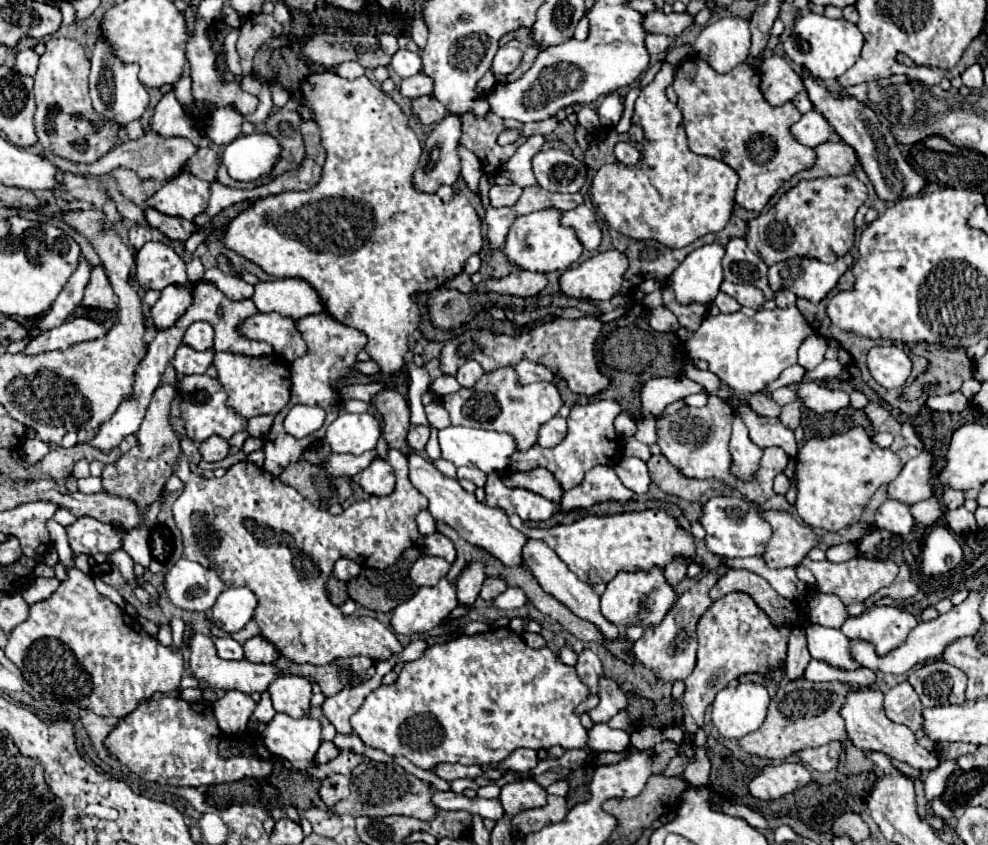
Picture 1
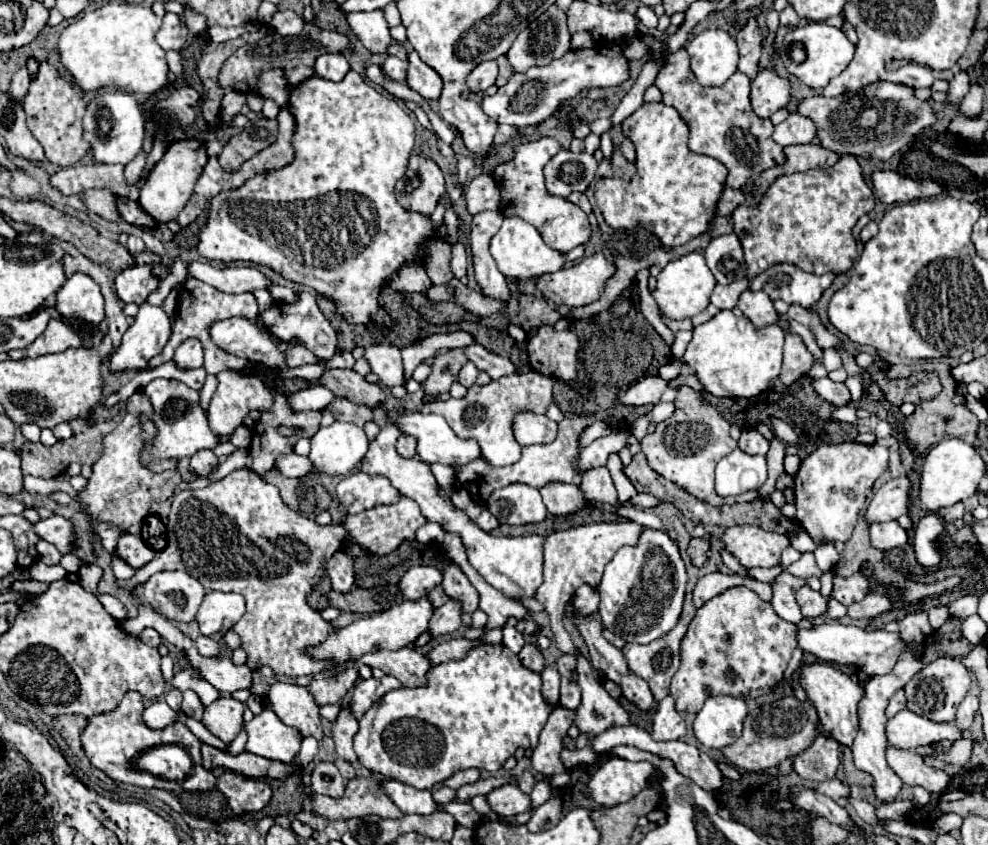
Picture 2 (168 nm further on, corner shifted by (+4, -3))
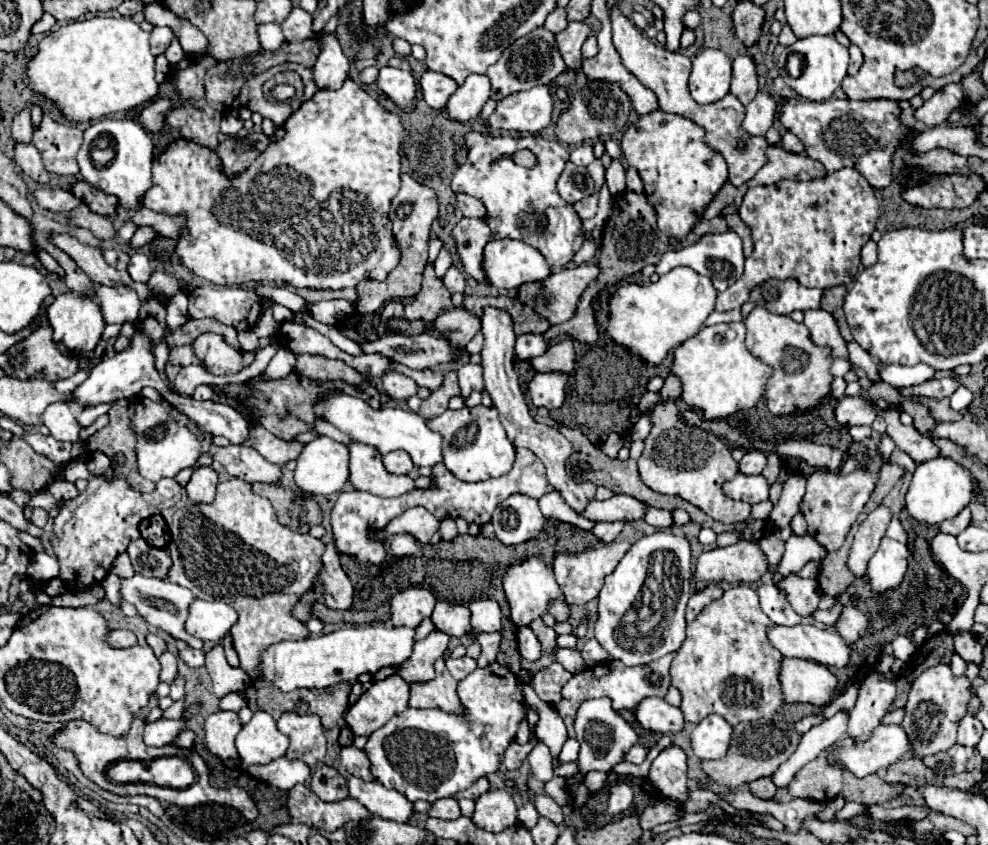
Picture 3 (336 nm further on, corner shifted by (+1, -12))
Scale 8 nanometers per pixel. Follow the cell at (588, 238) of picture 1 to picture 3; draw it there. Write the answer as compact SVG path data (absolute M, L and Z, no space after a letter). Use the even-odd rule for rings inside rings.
M478 132L466 134L466 144L470 148L468 162L454 174L452 190L484 202L488 210L486 222L494 238L522 240L540 250L552 268L564 268L586 240L580 216L556 192L556 180L568 162L568 150L562 148L558 140L544 140L540 136L524 136L516 140L510 136L492 138ZM522 148L534 150L538 158L534 168L518 166L508 158Z

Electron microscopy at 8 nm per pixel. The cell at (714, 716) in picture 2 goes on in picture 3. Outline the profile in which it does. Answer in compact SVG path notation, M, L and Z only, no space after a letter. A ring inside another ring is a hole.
M718 714L706 716L692 730L692 750L700 760L716 760L726 756L732 738L732 726Z

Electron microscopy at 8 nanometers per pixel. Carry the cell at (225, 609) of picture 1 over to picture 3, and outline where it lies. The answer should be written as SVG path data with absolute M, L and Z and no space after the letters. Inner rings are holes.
M194 600L186 620L186 630L204 642L218 644L222 636L230 632L236 620L238 612L226 602Z

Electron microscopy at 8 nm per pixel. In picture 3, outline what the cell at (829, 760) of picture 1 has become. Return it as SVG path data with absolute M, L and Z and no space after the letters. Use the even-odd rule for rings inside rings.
M826 752L808 762L790 782L788 794L794 798L810 798L818 802L830 802L842 788L842 770L826 764Z

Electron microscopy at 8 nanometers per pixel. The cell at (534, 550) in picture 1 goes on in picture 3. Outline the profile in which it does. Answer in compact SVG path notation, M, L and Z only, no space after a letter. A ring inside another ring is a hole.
M644 698L636 710L634 710L638 722L642 724L642 728L646 730L654 730L654 732L680 732L684 726L684 718L680 708L670 706L666 700L662 698Z

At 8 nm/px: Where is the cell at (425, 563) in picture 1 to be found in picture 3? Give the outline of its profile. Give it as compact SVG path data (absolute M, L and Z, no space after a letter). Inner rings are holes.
M410 586L400 590L392 600L392 624L416 628L426 616L432 614L436 596L426 586Z

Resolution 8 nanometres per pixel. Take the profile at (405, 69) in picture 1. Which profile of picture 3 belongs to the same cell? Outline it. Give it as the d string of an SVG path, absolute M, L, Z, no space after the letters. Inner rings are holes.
M384 66L380 68L378 76L378 88L394 100L402 110L410 110L416 94L416 80L410 72L404 72L400 68Z

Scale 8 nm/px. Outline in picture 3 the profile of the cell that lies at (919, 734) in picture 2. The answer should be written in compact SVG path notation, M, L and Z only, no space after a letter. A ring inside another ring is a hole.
M882 724L874 730L868 742L856 744L850 738L840 740L834 764L838 764L840 768L848 768L854 776L862 778L882 772L890 764L912 754L914 750L910 738L906 736L906 730L900 724Z

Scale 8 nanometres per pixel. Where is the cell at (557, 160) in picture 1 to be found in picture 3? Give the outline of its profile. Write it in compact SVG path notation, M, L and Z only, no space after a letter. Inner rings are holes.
M568 162L564 172L558 178L558 194L568 204L574 204L586 196L592 196L594 194L594 180L590 178L586 166L576 166L576 164Z

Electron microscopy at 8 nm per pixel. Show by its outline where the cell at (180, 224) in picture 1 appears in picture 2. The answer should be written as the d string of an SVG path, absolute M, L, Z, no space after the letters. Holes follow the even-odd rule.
M117 197L117 211L123 221L133 223L133 225L143 225L143 227L155 227L157 221L143 211L143 207L137 201L131 201L127 197Z

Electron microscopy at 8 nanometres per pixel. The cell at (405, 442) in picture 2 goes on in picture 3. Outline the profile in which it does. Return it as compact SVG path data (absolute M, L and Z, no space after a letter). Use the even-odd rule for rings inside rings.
M390 452L384 456L384 466L388 472L392 474L408 474L414 464L410 460L410 456L406 456L406 452Z

